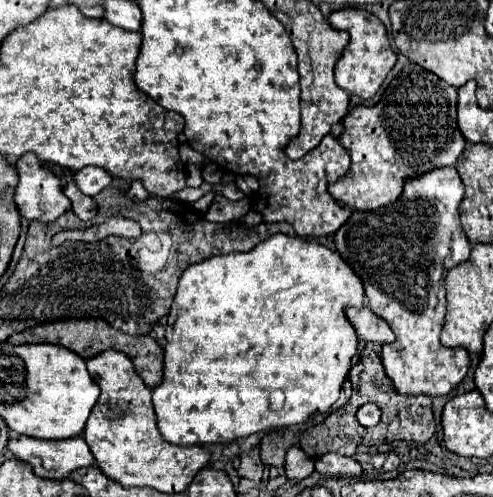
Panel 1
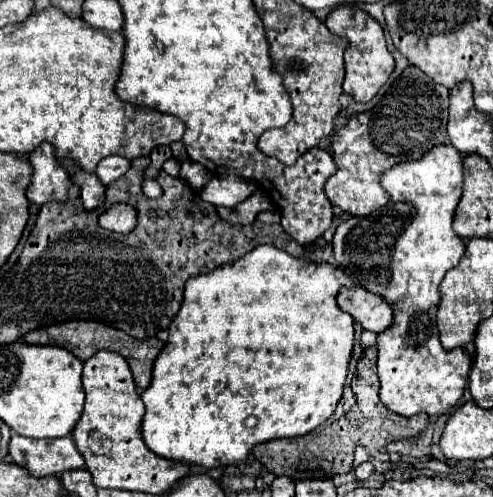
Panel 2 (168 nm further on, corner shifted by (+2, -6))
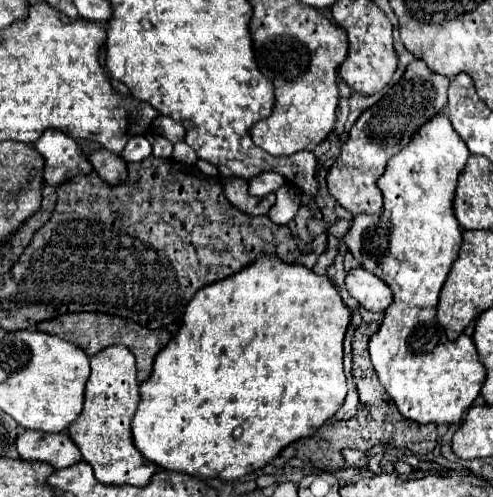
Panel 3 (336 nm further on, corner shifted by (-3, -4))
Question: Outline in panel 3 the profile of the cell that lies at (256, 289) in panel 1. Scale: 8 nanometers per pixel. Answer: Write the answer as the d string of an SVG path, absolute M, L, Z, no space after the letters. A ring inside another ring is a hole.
M259 256L251 266L241 268L235 276L227 280L219 280L217 284L209 284L201 288L191 304L187 304L183 314L183 324L177 336L157 354L153 374L147 382L141 384L141 402L131 422L133 440L137 450L157 466L165 470L177 470L185 474L193 474L197 478L221 478L221 480L237 480L247 472L263 468L271 458L275 458L285 446L291 442L315 434L335 412L343 406L347 396L347 380L343 372L343 338L347 326L351 322L351 308L341 300L337 284L329 276L319 276L303 264L293 264L279 260L279 256Z

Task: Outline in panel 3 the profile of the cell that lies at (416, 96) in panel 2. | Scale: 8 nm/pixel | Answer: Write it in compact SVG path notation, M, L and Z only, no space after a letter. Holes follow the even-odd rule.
M413 60L403 78L387 92L375 106L367 108L353 124L339 158L327 174L327 186L331 196L351 214L379 214L383 212L383 196L377 186L377 178L383 174L387 160L401 152L415 132L437 114L447 108L449 78L439 76L427 68L421 60Z

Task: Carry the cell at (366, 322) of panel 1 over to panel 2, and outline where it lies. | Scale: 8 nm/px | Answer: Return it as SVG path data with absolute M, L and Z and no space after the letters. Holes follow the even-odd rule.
M362 286L342 288L338 294L338 304L342 310L352 314L352 318L362 328L372 330L376 334L386 330L394 322L390 304L382 296L366 292Z

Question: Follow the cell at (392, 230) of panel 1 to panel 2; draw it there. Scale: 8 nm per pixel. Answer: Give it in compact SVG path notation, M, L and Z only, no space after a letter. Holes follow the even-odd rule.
M444 142L442 146L426 152L420 162L402 162L392 166L382 174L380 182L390 194L390 202L370 216L340 222L332 240L334 256L354 282L384 296L392 306L394 324L376 338L380 400L384 406L406 418L420 412L426 412L428 416L442 416L462 398L472 368L472 358L466 350L442 348L436 326L436 306L440 302L438 286L444 274L454 268L464 254L464 240L452 230L454 210L462 196L462 154L454 150L450 142Z

